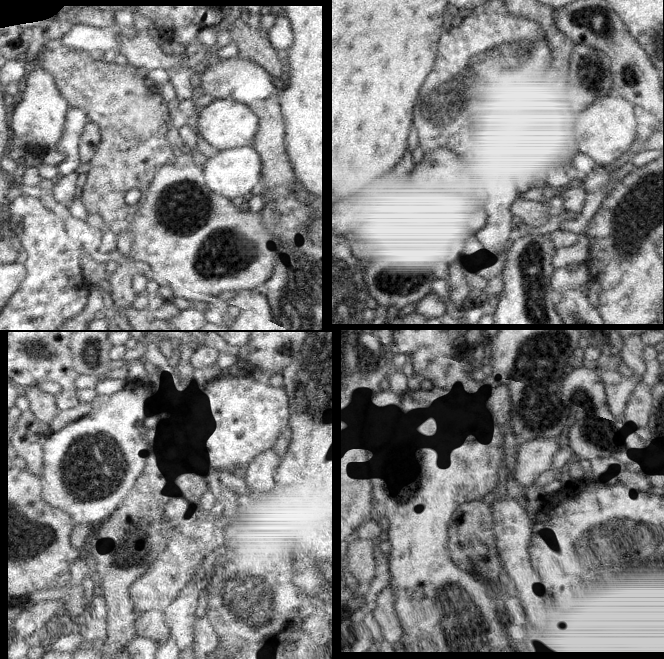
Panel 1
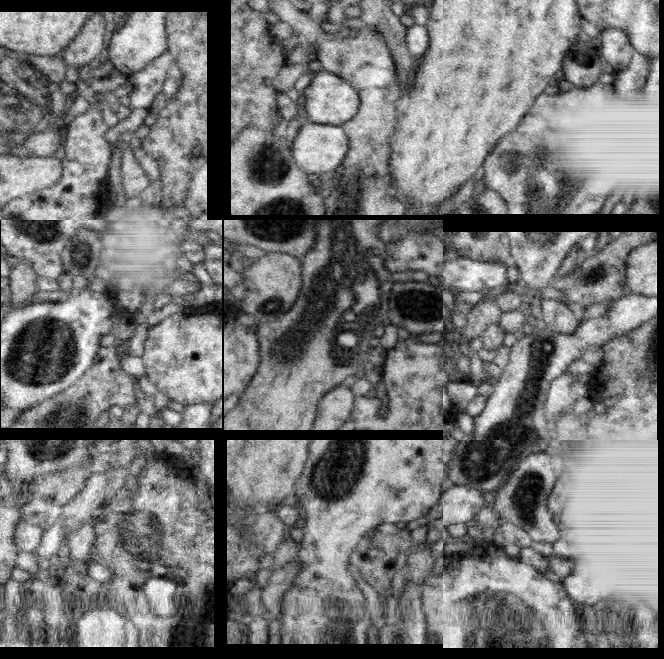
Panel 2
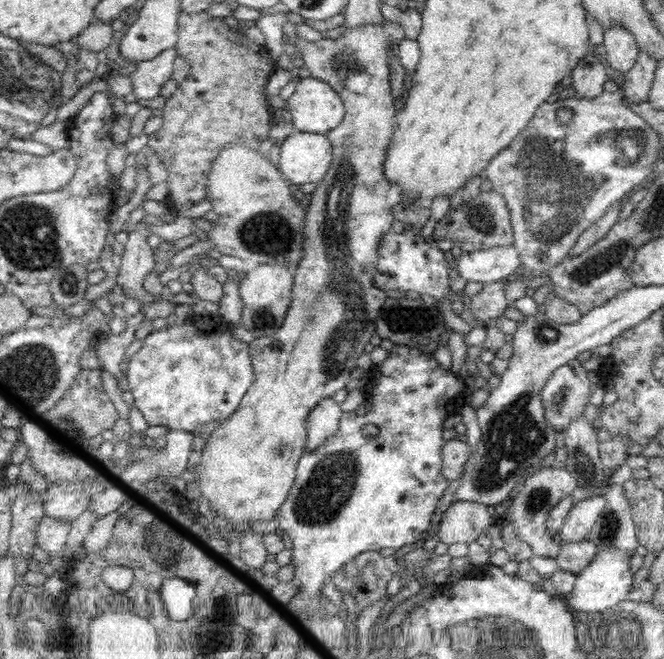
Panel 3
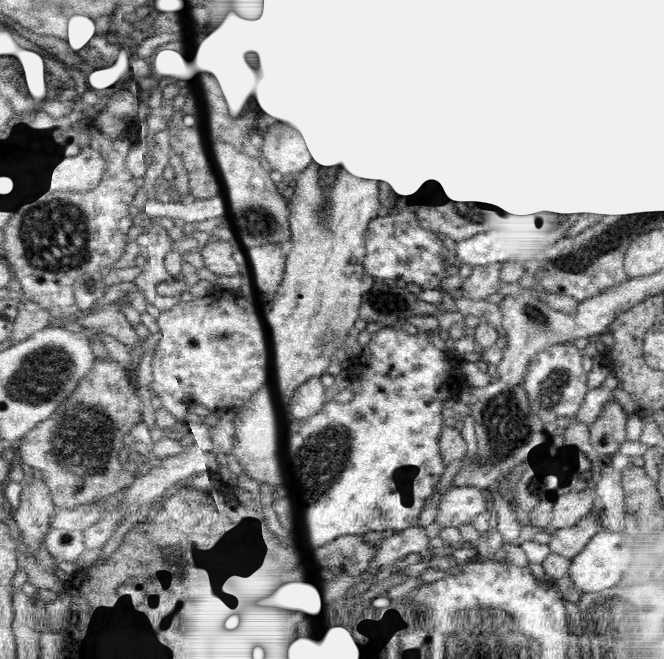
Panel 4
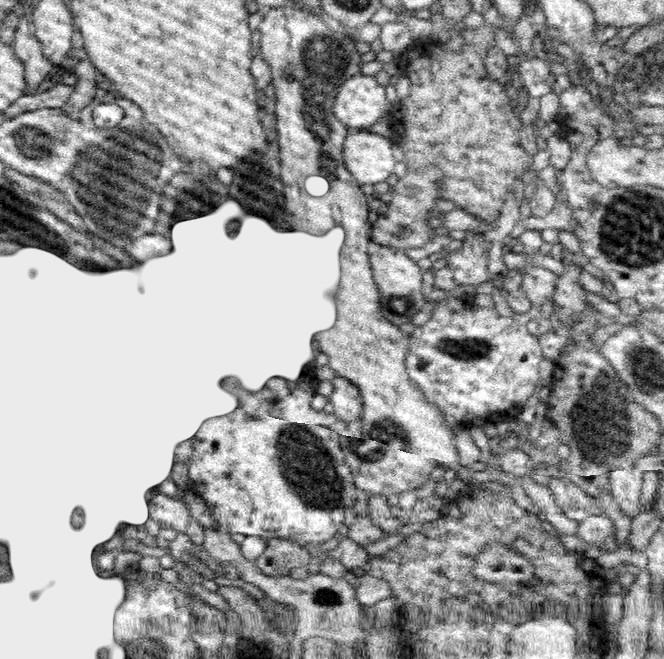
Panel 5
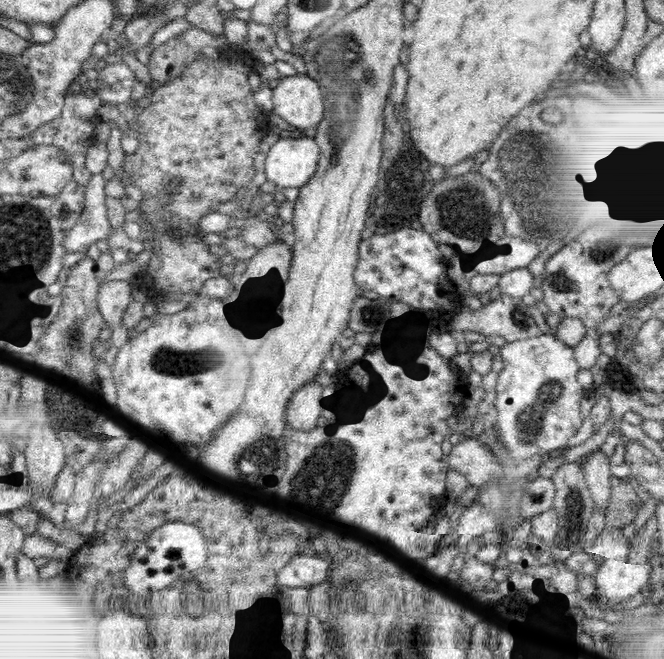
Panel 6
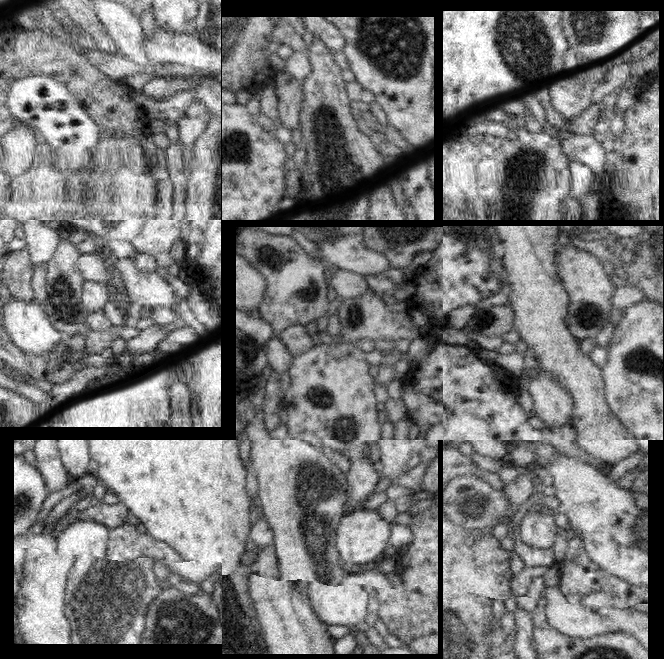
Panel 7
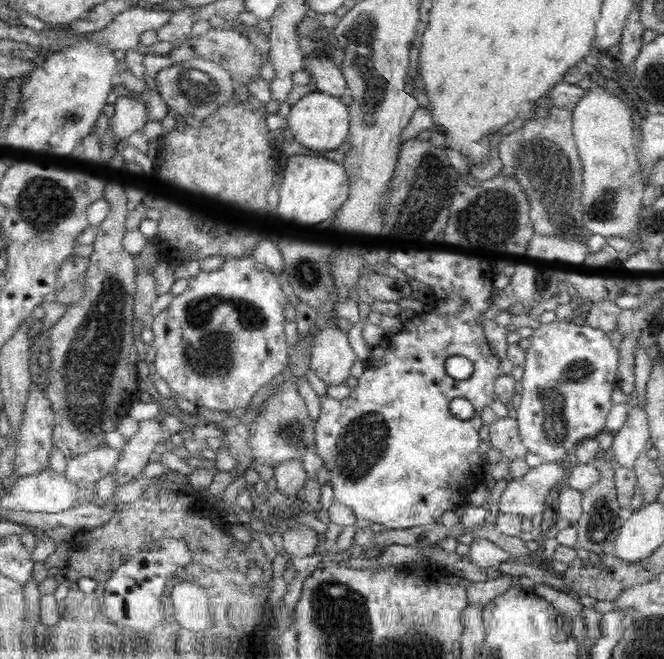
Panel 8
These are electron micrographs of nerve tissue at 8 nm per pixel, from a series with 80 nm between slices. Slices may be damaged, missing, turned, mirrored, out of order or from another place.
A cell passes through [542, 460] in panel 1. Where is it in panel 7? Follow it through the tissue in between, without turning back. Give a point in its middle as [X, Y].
[148, 289]

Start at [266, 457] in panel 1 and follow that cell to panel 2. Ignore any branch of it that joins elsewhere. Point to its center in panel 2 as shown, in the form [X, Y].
[195, 419]

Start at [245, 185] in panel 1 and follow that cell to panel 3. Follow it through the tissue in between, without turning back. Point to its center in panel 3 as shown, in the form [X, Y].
[305, 159]

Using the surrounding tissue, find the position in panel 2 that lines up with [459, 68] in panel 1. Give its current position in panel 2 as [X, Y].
[543, 135]

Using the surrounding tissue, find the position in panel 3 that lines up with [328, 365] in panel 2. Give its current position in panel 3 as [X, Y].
[318, 383]

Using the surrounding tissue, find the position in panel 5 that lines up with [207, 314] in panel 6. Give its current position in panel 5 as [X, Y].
[448, 304]

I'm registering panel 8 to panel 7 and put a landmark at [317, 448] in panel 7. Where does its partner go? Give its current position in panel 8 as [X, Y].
[349, 14]

